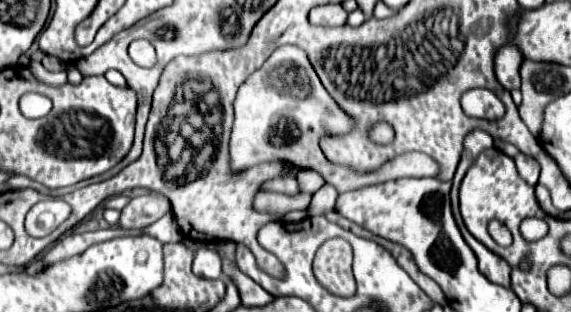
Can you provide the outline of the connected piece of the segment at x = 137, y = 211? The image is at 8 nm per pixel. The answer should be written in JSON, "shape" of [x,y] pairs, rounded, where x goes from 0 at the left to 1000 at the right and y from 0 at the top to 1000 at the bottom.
{"shape":[[[273,625],[238,631],[210,676],[210,728],[217,734],[249,734],[291,689],[294,657]]]}

